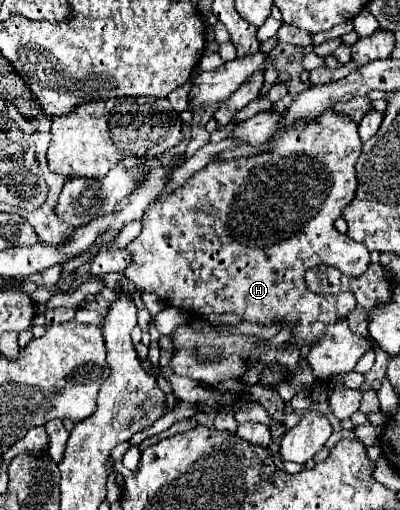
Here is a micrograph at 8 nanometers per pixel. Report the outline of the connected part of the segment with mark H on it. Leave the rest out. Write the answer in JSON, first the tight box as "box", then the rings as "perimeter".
{"box":[124,110,370,350],"perimeter":[[[326,110],[324,114],[312,118],[312,120],[300,120],[292,126],[284,126],[280,128],[274,138],[272,138],[274,146],[266,152],[254,154],[254,156],[246,156],[246,158],[238,158],[238,160],[214,160],[210,162],[206,168],[198,170],[192,178],[188,178],[188,182],[184,186],[180,186],[178,190],[166,194],[164,198],[158,198],[156,202],[148,204],[144,216],[142,216],[142,232],[124,248],[130,256],[132,262],[130,266],[124,270],[124,276],[142,292],[154,292],[156,296],[160,296],[160,300],[168,306],[176,306],[186,310],[188,314],[198,314],[198,316],[208,316],[208,314],[226,314],[226,312],[234,312],[240,314],[244,320],[252,322],[252,324],[264,324],[264,326],[272,326],[276,322],[280,322],[282,328],[292,326],[294,334],[290,338],[290,342],[286,346],[296,346],[298,350],[302,346],[312,348],[312,344],[316,344],[320,340],[320,334],[324,334],[326,326],[330,326],[332,322],[338,322],[340,318],[346,318],[348,312],[354,310],[356,306],[356,296],[348,290],[348,292],[340,292],[340,294],[314,294],[308,290],[304,274],[310,268],[316,266],[332,266],[336,270],[340,270],[346,276],[352,278],[360,278],[360,274],[364,274],[364,270],[368,270],[370,266],[370,252],[360,246],[358,242],[354,242],[348,236],[342,236],[334,222],[344,214],[344,206],[348,206],[348,202],[352,202],[352,198],[356,196],[356,172],[354,172],[354,164],[362,152],[362,142],[358,136],[358,122],[354,122],[352,118],[348,118],[346,114],[336,114],[334,110]]]}

